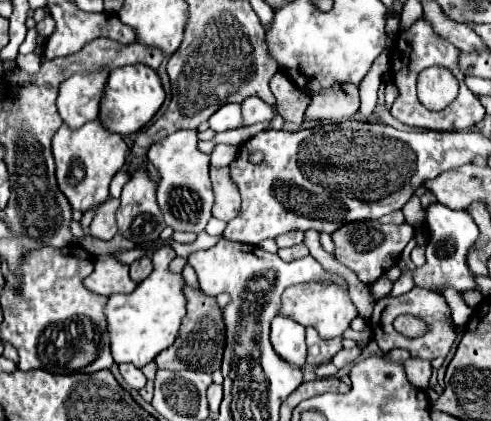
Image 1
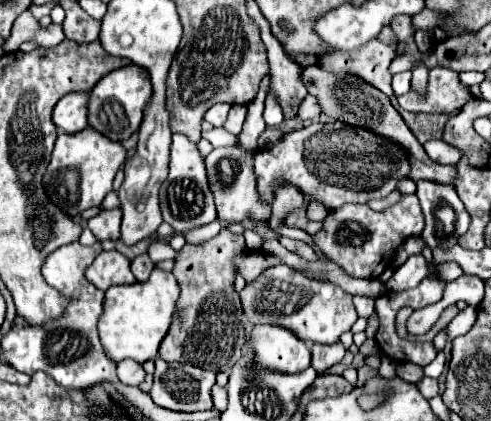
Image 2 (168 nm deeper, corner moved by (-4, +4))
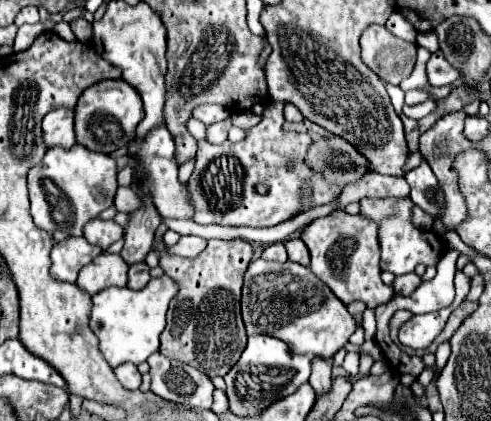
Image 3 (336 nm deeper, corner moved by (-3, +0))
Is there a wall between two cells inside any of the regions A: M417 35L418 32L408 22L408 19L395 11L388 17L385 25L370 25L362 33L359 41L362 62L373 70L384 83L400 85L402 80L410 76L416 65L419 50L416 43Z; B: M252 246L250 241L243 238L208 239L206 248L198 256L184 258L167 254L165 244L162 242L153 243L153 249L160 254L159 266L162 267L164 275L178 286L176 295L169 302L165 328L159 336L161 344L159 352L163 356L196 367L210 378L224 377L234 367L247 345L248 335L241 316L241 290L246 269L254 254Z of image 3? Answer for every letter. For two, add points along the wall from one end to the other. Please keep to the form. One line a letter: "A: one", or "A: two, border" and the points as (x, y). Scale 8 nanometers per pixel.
A: two, border (384, 27), (400, 38), (415, 41)
B: one

